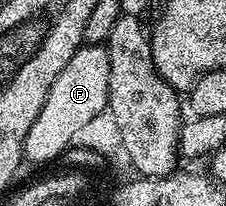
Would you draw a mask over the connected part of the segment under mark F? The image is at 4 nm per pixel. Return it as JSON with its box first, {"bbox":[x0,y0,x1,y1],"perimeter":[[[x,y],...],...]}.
{"bbox":[23,43,109,165],"perimeter":[[[86,43],[61,67],[61,75],[53,79],[53,87],[49,87],[45,103],[23,140],[23,156],[28,162],[43,165],[61,156],[70,145],[72,148],[81,128],[90,125],[108,108],[109,69],[106,46]]]}

